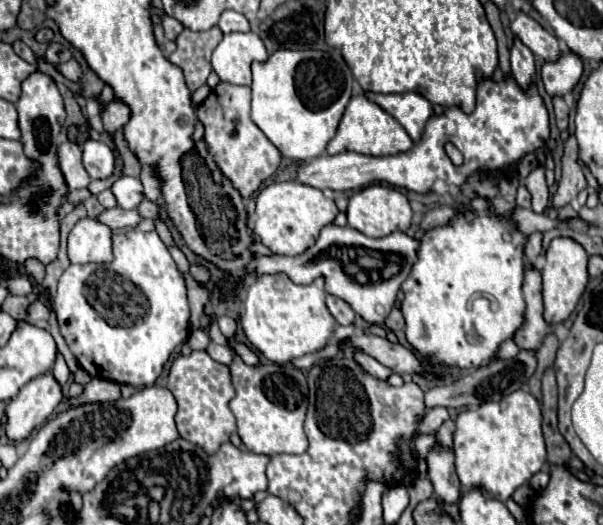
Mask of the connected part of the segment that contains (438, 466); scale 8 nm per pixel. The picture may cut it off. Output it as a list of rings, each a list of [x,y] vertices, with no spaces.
[[[438,441],[436,447],[428,451],[426,465],[428,465],[428,479],[434,485],[434,493],[444,503],[456,503],[462,487],[454,471],[454,453]]]

